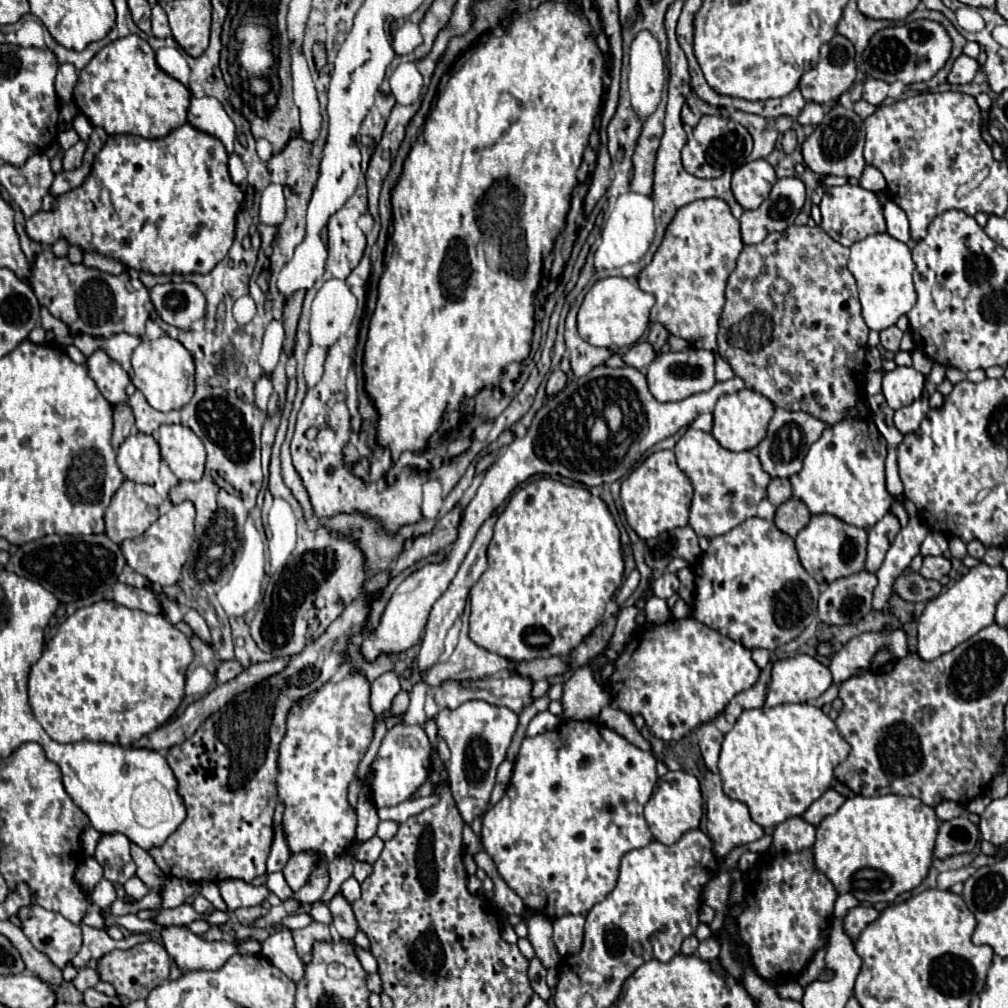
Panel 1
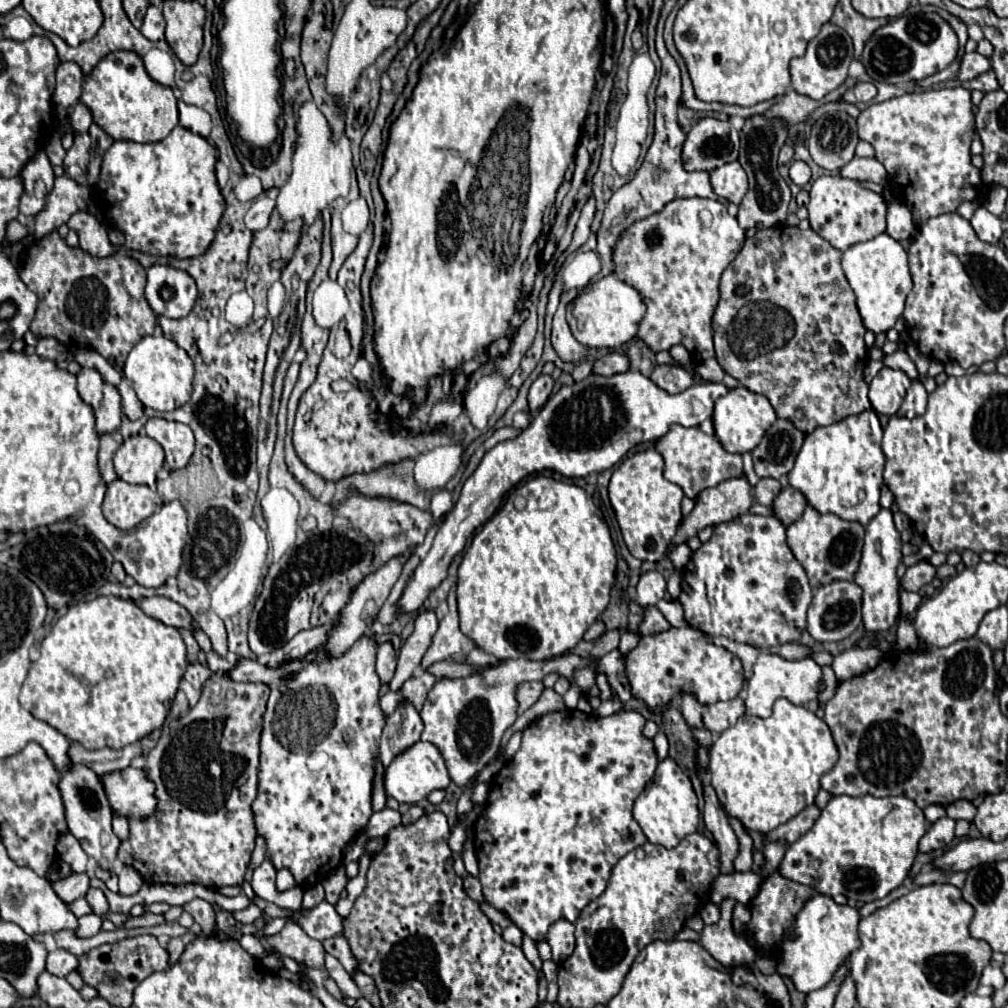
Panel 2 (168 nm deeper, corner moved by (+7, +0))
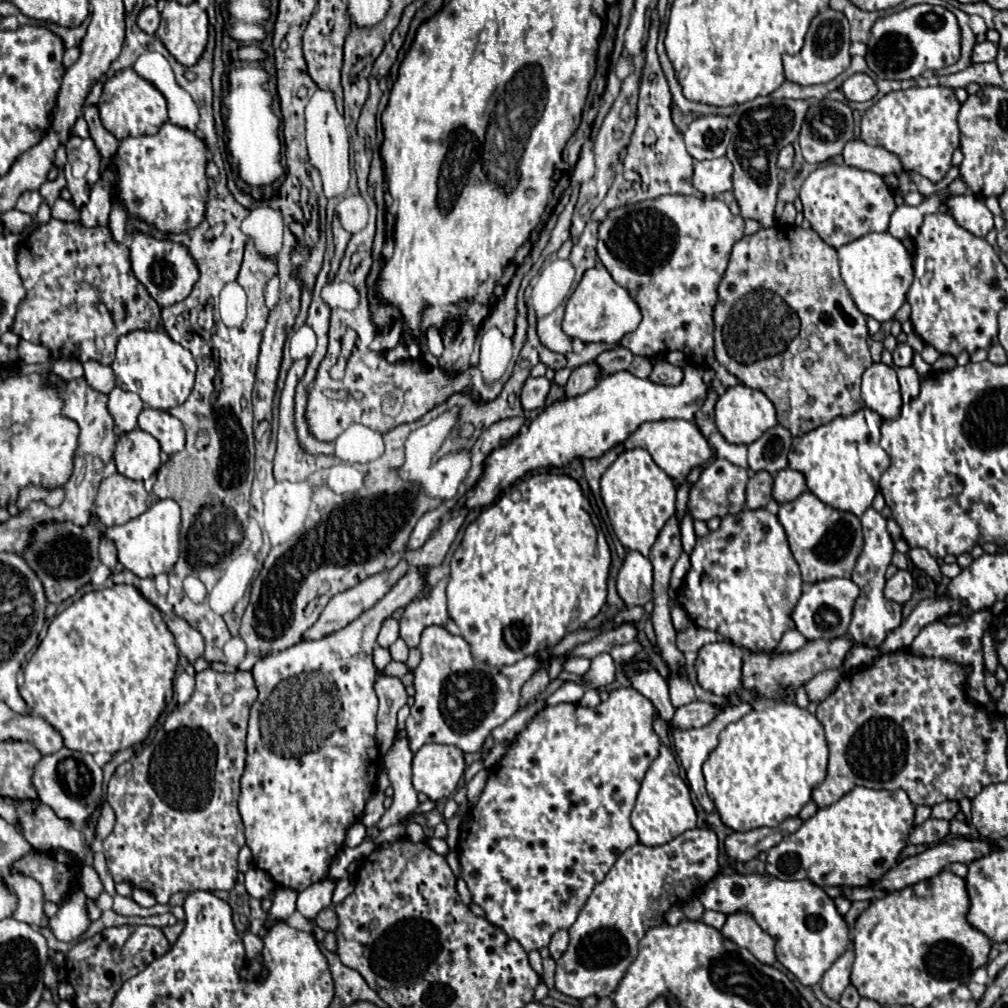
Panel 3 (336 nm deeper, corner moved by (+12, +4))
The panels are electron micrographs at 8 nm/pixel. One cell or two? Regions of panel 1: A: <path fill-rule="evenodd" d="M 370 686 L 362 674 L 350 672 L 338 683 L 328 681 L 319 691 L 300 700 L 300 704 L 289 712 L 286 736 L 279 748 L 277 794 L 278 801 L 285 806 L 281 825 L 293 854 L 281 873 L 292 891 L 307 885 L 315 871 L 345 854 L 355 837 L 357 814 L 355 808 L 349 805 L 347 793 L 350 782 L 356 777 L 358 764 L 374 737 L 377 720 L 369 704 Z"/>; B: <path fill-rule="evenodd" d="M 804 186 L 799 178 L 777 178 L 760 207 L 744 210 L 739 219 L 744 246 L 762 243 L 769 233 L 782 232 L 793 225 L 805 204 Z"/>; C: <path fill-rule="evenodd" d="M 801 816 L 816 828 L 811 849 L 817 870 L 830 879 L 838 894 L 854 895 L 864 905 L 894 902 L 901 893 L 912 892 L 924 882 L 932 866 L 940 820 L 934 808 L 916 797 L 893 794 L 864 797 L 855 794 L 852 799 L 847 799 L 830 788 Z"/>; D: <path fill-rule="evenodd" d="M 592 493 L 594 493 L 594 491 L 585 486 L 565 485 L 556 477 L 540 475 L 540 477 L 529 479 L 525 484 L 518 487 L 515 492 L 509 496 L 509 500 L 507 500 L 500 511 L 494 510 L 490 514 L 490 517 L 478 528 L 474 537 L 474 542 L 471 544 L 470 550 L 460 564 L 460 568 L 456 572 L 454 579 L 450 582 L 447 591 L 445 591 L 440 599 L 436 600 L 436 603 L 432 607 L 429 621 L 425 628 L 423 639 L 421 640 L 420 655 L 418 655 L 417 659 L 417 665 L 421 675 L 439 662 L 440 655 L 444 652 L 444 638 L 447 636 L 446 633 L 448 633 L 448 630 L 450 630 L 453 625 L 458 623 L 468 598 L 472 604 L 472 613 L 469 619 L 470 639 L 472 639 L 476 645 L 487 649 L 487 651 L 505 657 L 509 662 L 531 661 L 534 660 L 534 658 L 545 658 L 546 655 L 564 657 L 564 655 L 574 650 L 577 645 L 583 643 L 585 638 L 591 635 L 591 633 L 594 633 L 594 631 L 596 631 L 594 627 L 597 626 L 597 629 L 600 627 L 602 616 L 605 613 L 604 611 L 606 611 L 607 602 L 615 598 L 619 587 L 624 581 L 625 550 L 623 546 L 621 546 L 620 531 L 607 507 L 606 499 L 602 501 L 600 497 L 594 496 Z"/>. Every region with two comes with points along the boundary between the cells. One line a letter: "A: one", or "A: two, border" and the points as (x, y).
A: two, border (293, 854), (299, 853), (302, 850), (314, 850), (325, 863)
B: one
C: two, border (846, 798), (834, 812), (828, 814), (814, 827)
D: two, border (500, 511), (493, 524), (490, 544), (486, 551), (486, 567), (469, 590), (469, 597)

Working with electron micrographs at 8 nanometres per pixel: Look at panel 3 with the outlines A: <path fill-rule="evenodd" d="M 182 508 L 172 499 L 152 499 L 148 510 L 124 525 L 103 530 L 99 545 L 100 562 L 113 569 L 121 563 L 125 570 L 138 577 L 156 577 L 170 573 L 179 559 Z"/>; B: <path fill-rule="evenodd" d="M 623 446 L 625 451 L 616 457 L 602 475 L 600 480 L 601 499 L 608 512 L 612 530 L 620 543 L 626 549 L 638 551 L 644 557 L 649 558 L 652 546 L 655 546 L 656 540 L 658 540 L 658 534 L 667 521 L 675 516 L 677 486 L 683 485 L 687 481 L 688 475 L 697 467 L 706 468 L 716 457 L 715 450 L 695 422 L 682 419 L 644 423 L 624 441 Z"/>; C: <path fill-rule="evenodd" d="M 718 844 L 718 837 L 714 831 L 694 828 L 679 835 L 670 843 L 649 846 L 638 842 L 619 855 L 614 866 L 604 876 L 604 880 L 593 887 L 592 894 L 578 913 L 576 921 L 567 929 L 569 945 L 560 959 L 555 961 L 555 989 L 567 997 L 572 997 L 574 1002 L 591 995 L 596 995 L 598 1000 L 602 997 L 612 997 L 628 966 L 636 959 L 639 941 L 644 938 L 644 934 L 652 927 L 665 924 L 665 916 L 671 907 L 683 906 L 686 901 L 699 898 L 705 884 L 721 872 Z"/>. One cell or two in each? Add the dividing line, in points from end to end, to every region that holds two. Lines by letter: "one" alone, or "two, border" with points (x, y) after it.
A: two, border (102, 538), (105, 537), (112, 543), (119, 562)
B: two, border (625, 449), (643, 448), (653, 462), (676, 486)
C: one

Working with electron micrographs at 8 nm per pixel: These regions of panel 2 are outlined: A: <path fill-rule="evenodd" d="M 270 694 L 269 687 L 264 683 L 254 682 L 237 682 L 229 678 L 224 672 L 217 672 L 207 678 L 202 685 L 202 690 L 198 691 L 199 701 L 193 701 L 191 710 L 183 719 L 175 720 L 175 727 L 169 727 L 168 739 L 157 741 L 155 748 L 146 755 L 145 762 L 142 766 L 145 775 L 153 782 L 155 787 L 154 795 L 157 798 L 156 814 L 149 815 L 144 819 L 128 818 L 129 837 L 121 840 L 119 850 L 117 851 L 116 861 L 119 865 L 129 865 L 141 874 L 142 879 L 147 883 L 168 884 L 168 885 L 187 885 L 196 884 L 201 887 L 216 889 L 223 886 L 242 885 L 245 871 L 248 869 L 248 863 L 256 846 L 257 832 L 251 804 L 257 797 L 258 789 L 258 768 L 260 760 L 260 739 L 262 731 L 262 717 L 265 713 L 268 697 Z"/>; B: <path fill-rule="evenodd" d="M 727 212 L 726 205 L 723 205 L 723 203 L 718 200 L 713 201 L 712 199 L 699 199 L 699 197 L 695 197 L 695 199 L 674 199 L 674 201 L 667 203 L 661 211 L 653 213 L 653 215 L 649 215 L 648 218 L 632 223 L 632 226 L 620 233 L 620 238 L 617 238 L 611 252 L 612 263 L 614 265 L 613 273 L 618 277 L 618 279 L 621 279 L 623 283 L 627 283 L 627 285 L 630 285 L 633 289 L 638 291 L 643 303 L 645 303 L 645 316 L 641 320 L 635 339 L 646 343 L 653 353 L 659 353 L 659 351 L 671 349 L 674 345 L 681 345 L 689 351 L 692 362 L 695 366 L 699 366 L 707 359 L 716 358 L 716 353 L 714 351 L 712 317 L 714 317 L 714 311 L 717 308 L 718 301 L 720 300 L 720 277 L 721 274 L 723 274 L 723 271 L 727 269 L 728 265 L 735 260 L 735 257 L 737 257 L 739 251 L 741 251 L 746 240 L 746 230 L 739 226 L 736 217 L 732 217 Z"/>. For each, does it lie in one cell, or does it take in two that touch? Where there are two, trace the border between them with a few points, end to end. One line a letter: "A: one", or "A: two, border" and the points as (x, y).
A: one
B: one

